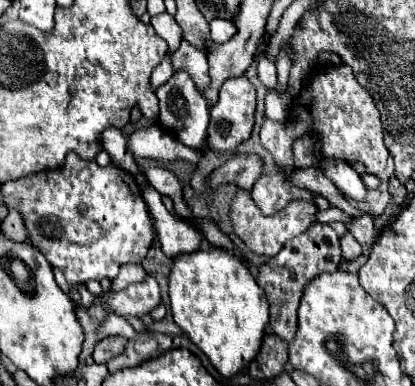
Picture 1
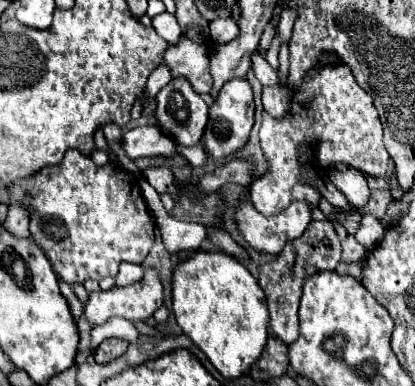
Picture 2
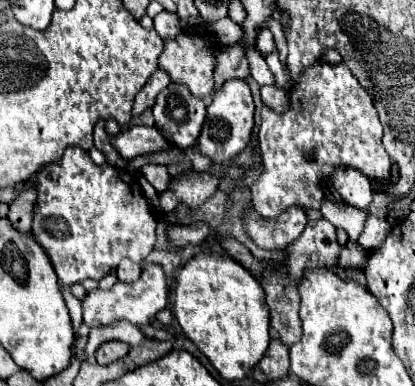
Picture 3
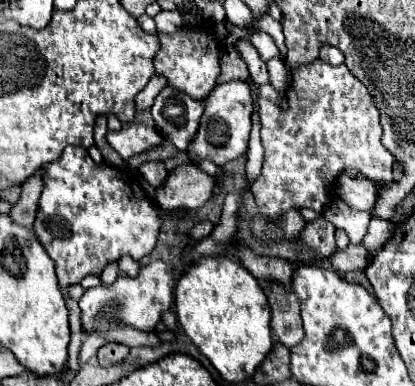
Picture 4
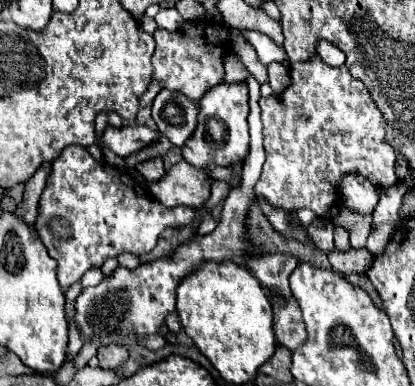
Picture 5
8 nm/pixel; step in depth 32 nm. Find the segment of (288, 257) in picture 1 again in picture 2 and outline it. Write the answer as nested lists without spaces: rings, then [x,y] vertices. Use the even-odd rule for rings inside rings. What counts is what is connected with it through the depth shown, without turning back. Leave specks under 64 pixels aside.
[[[312,220],[300,238],[284,246],[278,260],[266,262],[260,266],[258,284],[266,292],[266,302],[270,310],[270,328],[284,344],[292,344],[300,336],[298,304],[300,304],[300,288],[302,288],[304,276],[318,272],[318,270],[334,270],[340,262],[340,254],[342,254],[342,246],[340,246],[340,240],[336,236],[332,222]]]

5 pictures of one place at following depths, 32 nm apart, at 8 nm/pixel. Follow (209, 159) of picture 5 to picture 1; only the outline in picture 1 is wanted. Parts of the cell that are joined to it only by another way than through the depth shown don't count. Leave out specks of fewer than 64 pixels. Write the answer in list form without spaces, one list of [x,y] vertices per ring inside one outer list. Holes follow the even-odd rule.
[[[246,76],[226,80],[220,88],[218,102],[210,108],[210,120],[212,122],[208,124],[206,146],[216,150],[218,154],[236,150],[242,142],[246,142],[250,138],[250,132],[254,126],[254,110],[256,110],[256,90],[250,84],[250,80]]]

